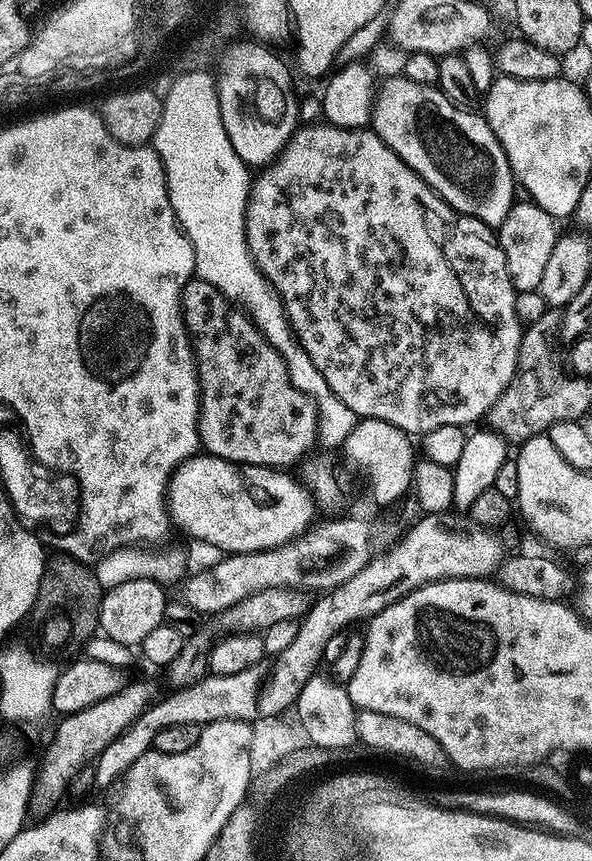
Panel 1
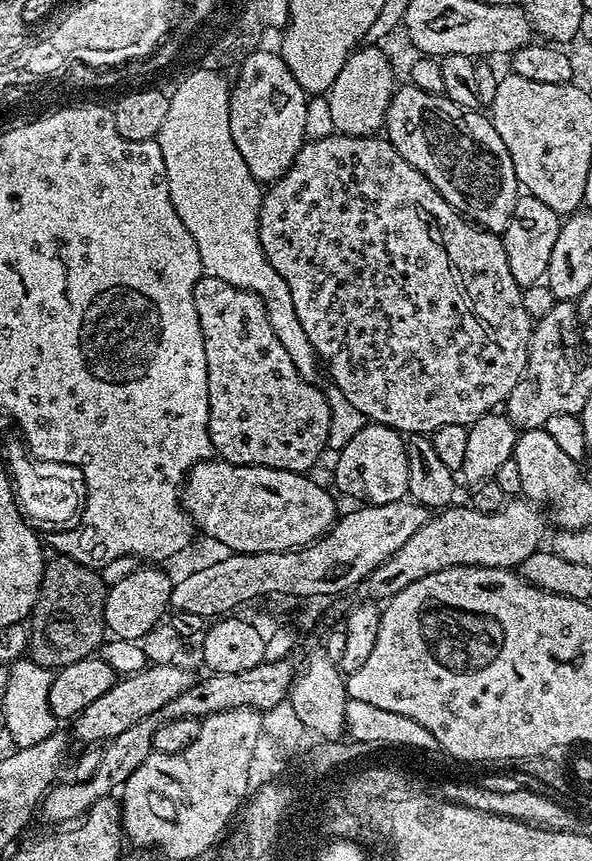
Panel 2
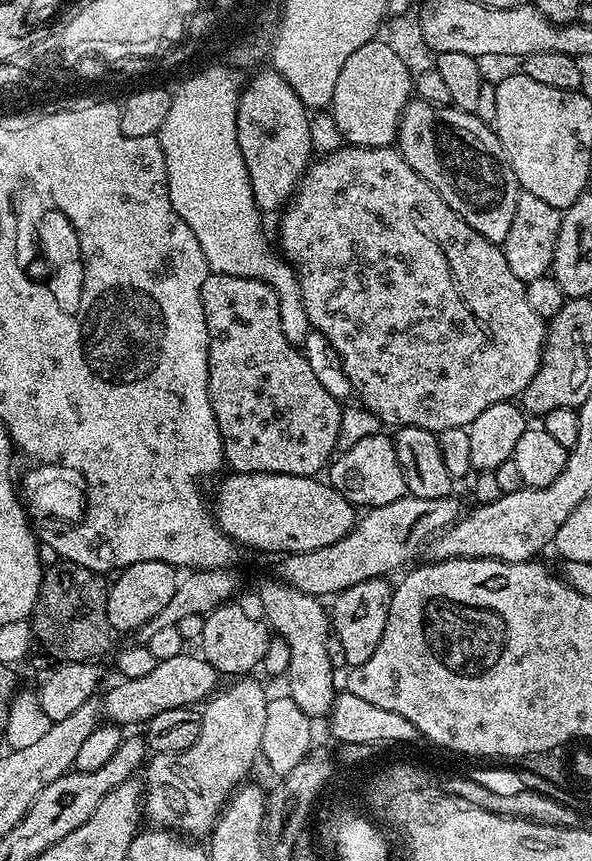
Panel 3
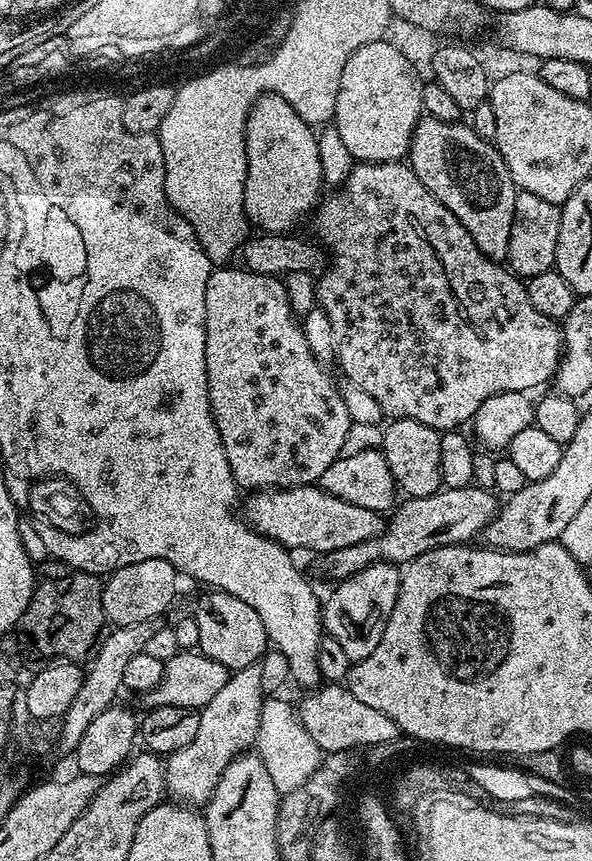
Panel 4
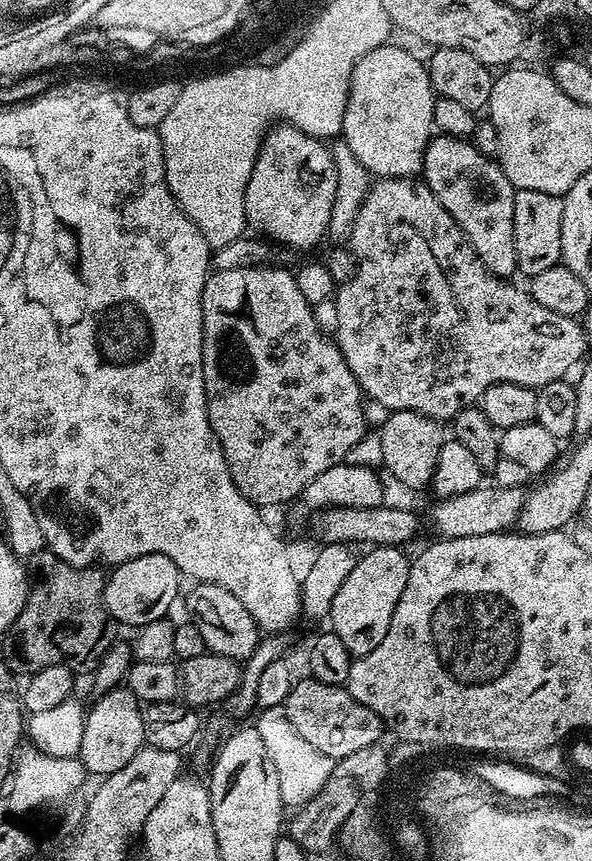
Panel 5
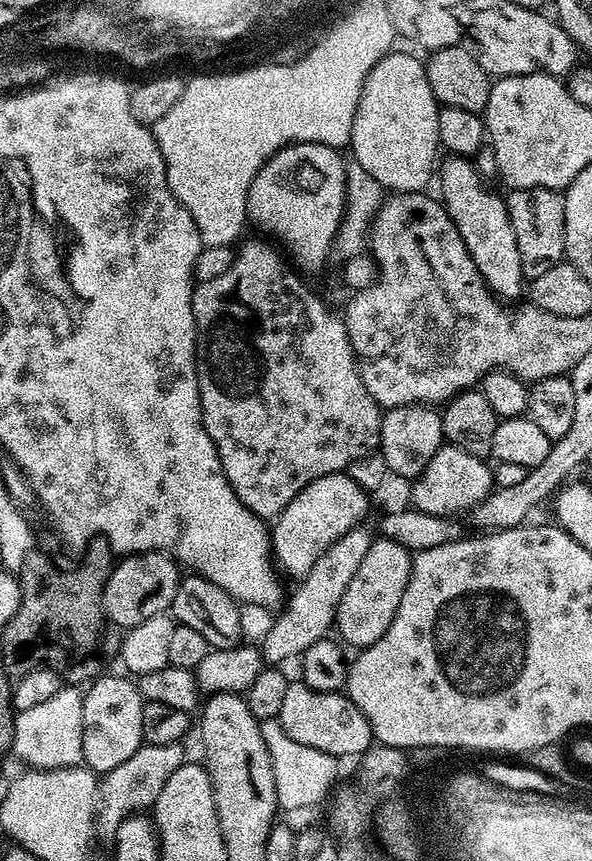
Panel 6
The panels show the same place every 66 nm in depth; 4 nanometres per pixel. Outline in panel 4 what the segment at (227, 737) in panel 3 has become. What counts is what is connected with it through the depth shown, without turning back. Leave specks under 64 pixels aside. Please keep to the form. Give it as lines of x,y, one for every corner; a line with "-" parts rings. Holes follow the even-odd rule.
259,663
229,675
226,686
218,690
215,698
210,698
205,708
199,709
200,721
194,742
190,742
190,746
182,746
182,750
171,753
164,760
164,787
173,801
188,806
207,805
218,786
218,778
222,778
222,770
226,770
229,762
245,755
255,745
259,715
262,714
265,699

